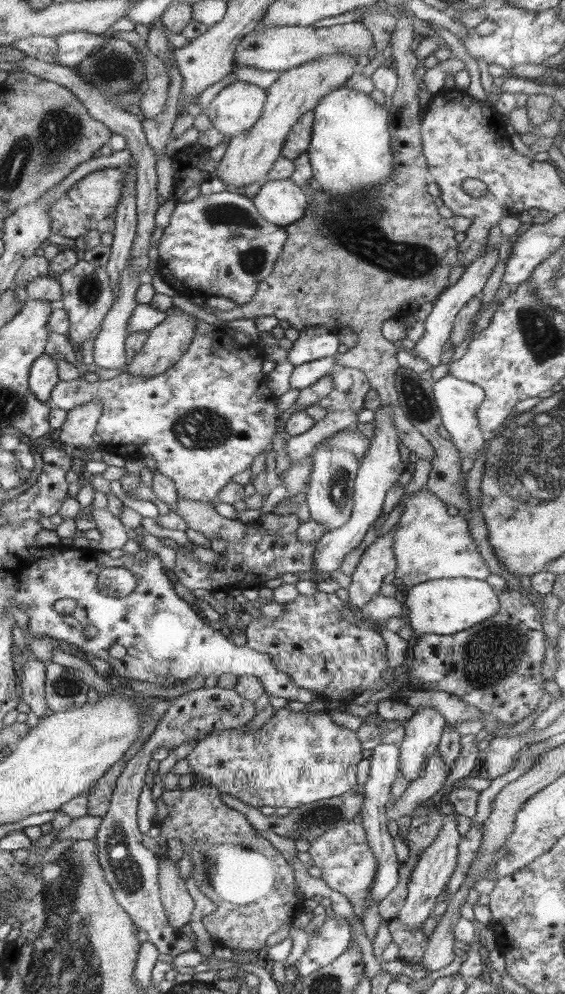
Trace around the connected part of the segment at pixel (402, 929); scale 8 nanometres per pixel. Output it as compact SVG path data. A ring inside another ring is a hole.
M391 919L388 926L394 944L399 946L399 958L408 963L420 963L427 947L422 927L406 928L402 921Z

